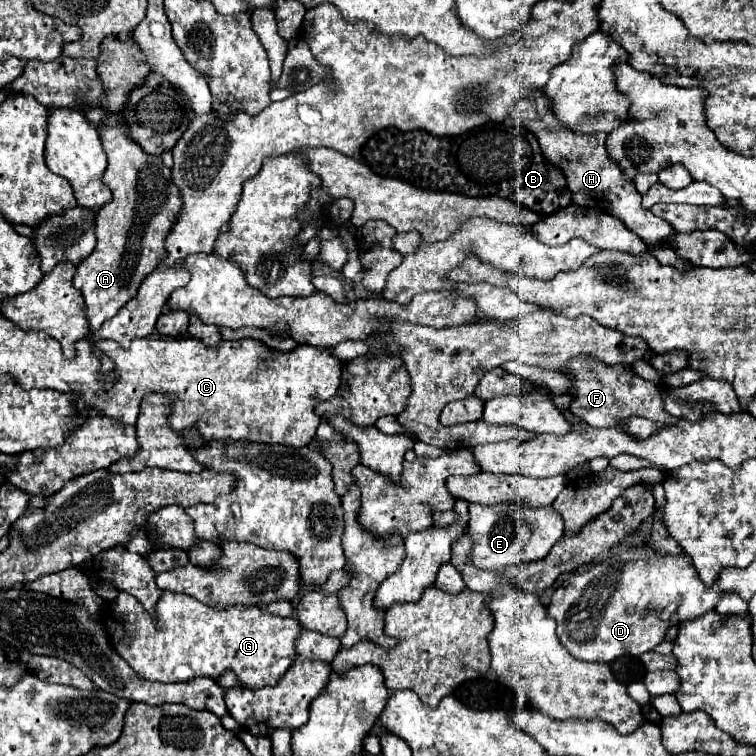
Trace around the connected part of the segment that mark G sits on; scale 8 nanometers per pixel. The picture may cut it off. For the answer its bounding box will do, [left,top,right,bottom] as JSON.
[100,590,302,688]

